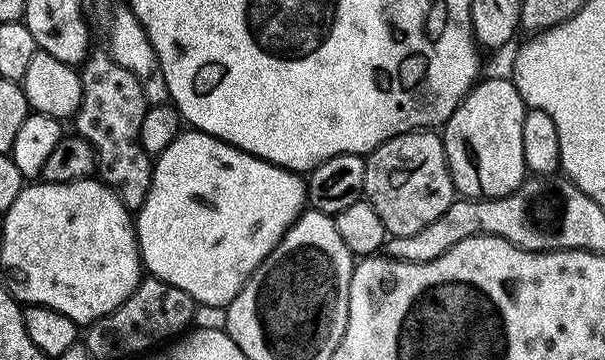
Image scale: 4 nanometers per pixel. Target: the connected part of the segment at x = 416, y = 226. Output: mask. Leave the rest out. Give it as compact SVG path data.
M416 129L373 149L366 157L362 192L376 207L376 215L380 215L390 237L412 235L428 227L432 219L440 219L456 199L441 136L430 129Z

